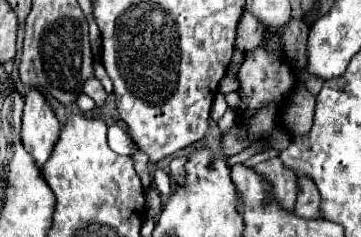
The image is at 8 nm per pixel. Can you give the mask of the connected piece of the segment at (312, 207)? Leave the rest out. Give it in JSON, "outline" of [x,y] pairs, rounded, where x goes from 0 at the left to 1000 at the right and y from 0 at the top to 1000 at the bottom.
{"outline":[[[828,751],[828,819],[812,895],[834,920],[878,920],[884,911],[884,802],[856,751]]]}

